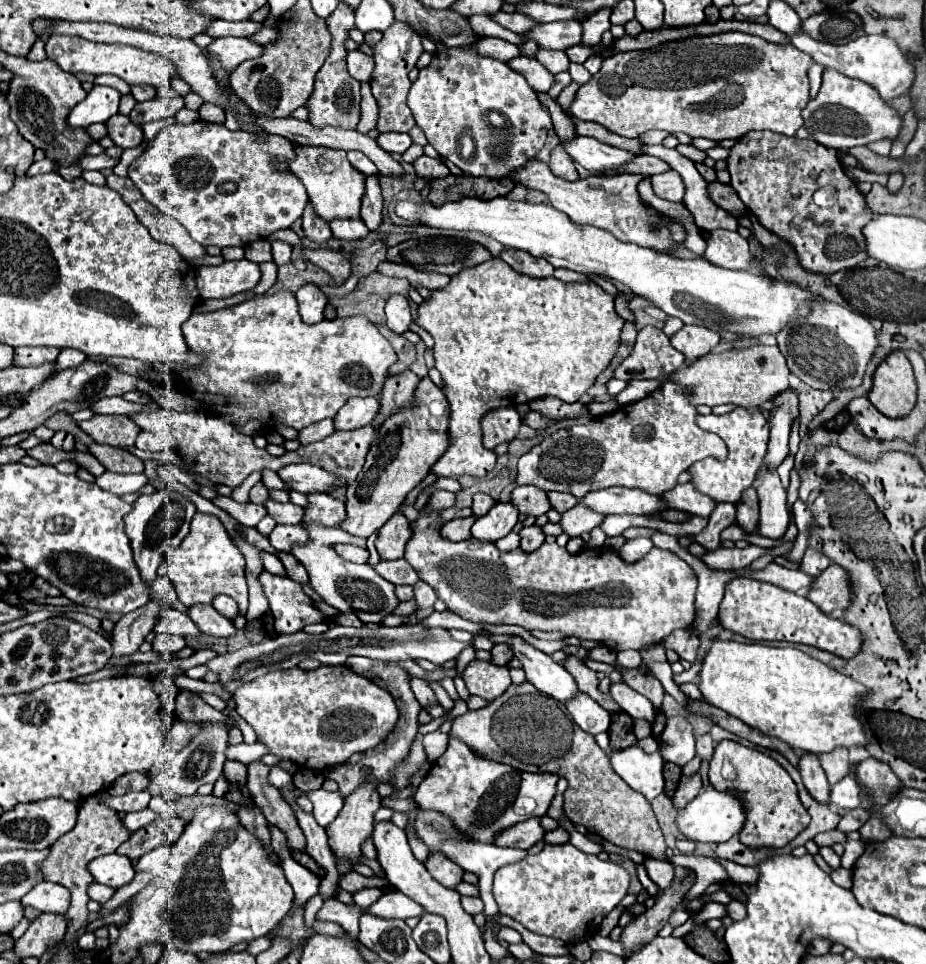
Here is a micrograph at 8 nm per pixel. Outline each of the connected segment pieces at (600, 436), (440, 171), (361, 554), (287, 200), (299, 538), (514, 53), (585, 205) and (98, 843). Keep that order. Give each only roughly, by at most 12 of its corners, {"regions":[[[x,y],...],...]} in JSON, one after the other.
{"regions":[[[690,392],[654,394],[548,436],[518,484],[578,500],[664,494],[720,436]],[[420,156],[412,166],[424,178],[450,174],[442,160]],[[340,544],[336,552],[356,564],[368,562],[368,550],[354,544]],[[196,120],[128,166],[202,246],[248,246],[308,202],[290,140]],[[276,526],[270,544],[288,552],[296,542],[304,542],[302,526]],[[482,38],[474,46],[482,56],[510,62],[522,52],[500,38]],[[532,158],[512,174],[572,222],[668,252],[662,216],[642,210],[644,174],[562,180]],[[88,796],[74,830],[40,864],[72,894],[66,942],[88,918],[88,862],[130,838],[116,810]]]}

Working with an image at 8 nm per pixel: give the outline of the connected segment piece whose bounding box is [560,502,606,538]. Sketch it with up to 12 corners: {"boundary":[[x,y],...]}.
{"boundary":[[582,502],[562,514],[564,532],[582,536],[600,526],[604,514]]}

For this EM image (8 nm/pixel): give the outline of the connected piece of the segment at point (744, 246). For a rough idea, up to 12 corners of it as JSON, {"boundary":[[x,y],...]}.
{"boundary":[[714,230],[706,260],[730,270],[750,270],[754,256],[738,232]]}

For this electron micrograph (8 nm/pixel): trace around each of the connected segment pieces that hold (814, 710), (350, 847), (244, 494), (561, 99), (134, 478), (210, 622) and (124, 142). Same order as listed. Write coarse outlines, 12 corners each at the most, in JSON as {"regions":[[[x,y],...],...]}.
{"regions":[[[716,640],[706,702],[796,750],[866,746],[866,686],[798,648]],[[362,782],[326,828],[336,856],[358,864],[380,796]],[[261,471],[253,472],[231,498],[240,503],[249,502],[249,492],[258,481]],[[580,84],[566,86],[556,102],[566,110]],[[112,474],[96,478],[112,494],[138,492],[148,482],[146,474]],[[212,604],[188,608],[188,616],[204,634],[230,638],[234,622]],[[116,114],[108,122],[108,136],[120,148],[142,142],[142,128],[128,116]]]}

